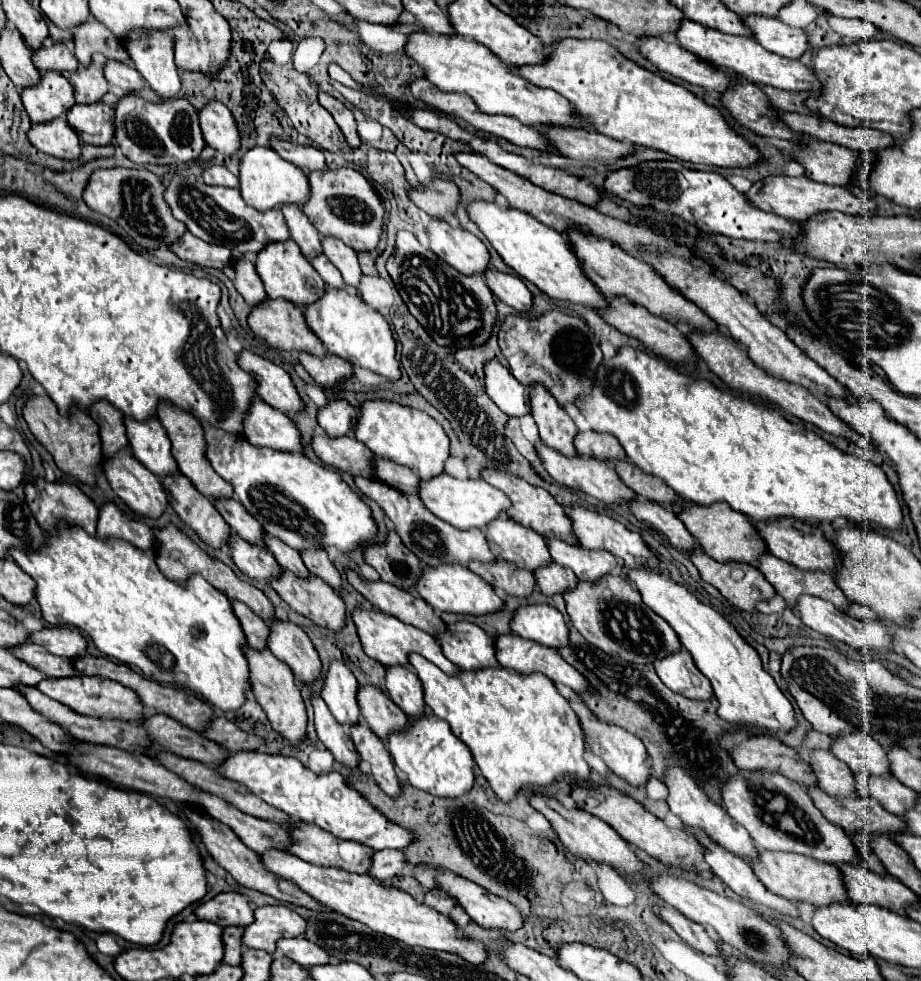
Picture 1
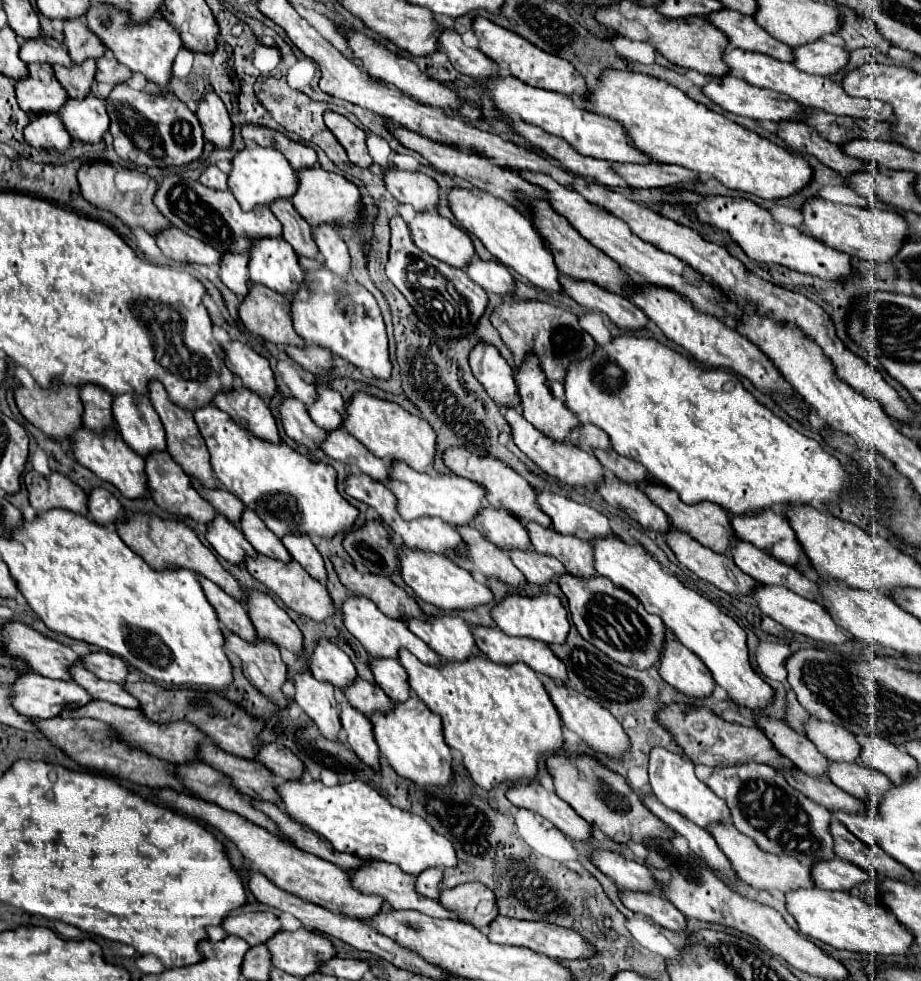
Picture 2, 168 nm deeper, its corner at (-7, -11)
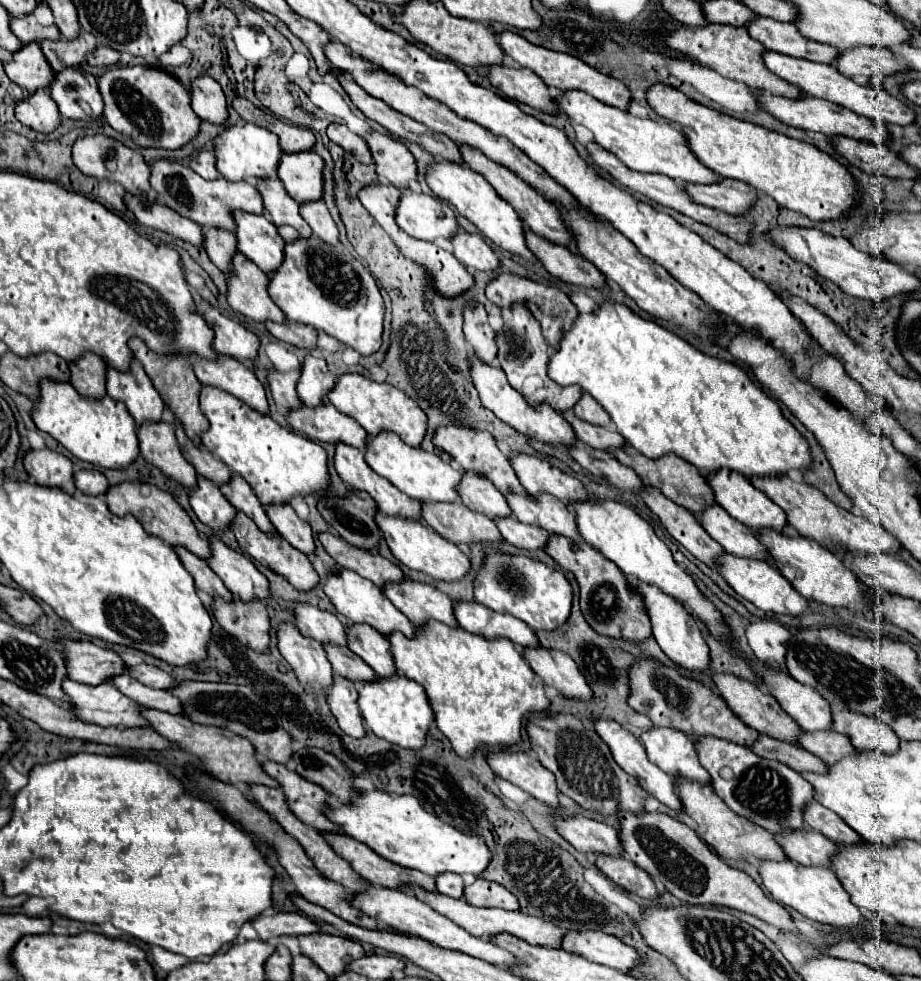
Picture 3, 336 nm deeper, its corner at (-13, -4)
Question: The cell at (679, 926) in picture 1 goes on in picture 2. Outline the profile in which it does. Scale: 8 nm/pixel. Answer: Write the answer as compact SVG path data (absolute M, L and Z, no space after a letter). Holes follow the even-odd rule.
M621 891L621 903L633 913L641 913L649 917L665 929L671 929L675 933L687 933L687 923L683 913L673 903L659 897L659 893Z

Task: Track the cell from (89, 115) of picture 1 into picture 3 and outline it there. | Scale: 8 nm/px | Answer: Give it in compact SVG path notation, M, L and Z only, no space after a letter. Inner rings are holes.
M83 68L57 72L57 82L53 82L49 94L57 102L63 118L93 122L103 116L103 96L97 78Z

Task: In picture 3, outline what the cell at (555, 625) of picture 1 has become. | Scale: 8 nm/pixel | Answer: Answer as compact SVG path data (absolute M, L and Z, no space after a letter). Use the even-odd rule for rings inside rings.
M487 550L485 566L475 578L475 600L483 606L511 614L527 622L533 630L555 630L563 626L571 612L573 590L563 572L553 570L527 556L509 556L503 552Z

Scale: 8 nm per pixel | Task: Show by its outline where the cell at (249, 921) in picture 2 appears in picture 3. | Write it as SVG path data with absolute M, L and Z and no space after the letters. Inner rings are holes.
M275 912L271 916L261 914L251 920L261 940L285 936L285 934L313 934L319 932L317 924L299 912Z

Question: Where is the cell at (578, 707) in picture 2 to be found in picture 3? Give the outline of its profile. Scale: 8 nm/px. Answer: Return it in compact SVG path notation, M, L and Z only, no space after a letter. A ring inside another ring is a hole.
M525 648L523 656L527 664L533 668L533 672L541 676L541 680L547 686L555 688L561 696L581 702L593 700L589 684L579 674L573 658L567 658L567 654L547 648Z

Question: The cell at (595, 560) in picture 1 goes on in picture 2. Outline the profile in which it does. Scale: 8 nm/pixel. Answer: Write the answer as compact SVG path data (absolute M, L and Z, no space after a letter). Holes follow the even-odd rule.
M537 523L525 525L531 545L535 551L557 557L567 573L573 573L577 577L591 577L595 575L593 567L593 549L587 541L575 537L575 535L563 535L557 533L553 527L539 527Z

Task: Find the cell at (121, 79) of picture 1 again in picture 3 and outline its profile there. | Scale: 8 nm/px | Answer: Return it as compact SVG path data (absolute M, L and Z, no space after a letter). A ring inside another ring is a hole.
M99 46L95 52L91 52L87 56L87 64L89 66L99 66L99 68L109 68L109 66L119 64L119 58L121 58L121 54L117 50L107 48L107 46Z

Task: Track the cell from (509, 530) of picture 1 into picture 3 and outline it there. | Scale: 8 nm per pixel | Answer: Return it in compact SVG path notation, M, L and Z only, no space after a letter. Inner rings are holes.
M463 474L463 482L459 486L459 494L463 504L469 510L477 510L489 518L509 518L511 508L505 496L483 476L479 474Z

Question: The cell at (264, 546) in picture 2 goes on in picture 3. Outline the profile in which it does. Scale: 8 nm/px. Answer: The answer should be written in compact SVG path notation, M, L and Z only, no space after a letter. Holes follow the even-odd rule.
M233 474L233 482L229 482L229 486L221 486L221 492L239 512L249 516L261 532L275 534L275 526L267 518L265 508L261 506L261 502L257 502L257 496L253 494L253 490L249 490L249 486L245 486L241 478L237 478L237 474Z

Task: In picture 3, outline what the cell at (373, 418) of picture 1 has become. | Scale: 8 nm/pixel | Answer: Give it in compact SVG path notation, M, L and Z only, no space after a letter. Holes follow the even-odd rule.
M343 374L337 378L335 388L327 394L329 402L343 414L351 416L355 422L359 422L367 434L381 434L381 432L395 432L403 442L417 448L421 446L425 434L427 434L427 416L425 412L401 390L387 382L373 382L361 374Z

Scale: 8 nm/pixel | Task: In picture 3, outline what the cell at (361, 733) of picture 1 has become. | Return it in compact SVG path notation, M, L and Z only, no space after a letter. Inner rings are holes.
M335 676L333 690L329 690L329 698L327 698L329 708L339 722L339 728L345 734L353 738L365 738L367 732L365 732L365 724L363 724L363 716L361 716L357 698L359 694L357 694L355 684L341 676Z

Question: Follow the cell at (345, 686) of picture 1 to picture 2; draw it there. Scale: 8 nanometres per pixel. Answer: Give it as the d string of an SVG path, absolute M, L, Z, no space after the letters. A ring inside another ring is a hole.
M321 639L315 645L307 663L309 663L311 673L319 681L329 681L337 689L347 687L357 677L355 667L353 667L351 659L347 657L347 653L343 653L343 649L339 649L339 645L335 645L329 639Z

